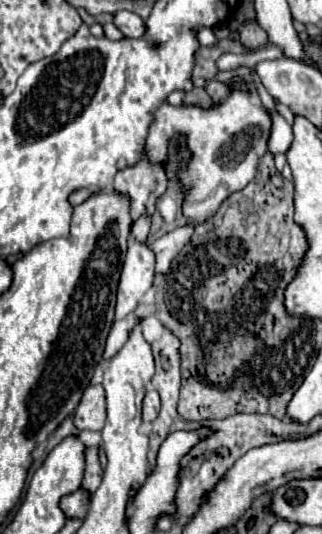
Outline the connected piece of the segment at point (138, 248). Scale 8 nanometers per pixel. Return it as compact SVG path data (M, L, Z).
M130 239L126 261L122 265L122 275L118 283L118 301L116 301L116 321L124 319L132 313L142 299L142 295L150 289L154 281L154 253Z

